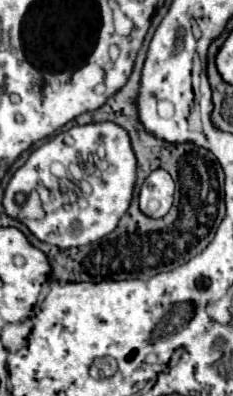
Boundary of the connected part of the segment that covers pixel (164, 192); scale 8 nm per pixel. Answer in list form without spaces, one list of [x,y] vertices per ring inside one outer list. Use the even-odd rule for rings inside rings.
[[[153,170],[139,192],[139,208],[149,218],[163,218],[172,207],[175,182],[165,170]]]

